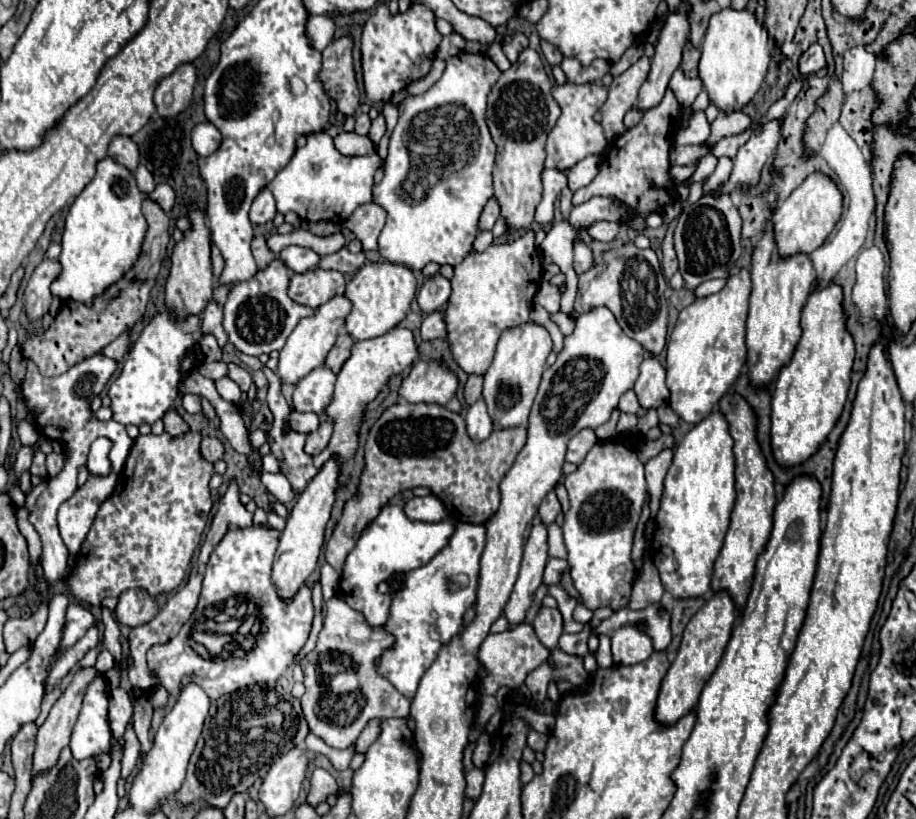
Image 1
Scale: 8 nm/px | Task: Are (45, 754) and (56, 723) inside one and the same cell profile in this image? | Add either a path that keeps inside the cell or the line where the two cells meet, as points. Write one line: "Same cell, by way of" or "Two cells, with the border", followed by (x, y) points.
Same cell, by way of (48, 738)

